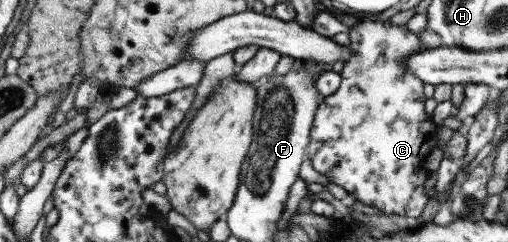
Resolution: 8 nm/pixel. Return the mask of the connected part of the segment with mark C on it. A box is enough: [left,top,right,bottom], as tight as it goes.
[309,19,441,222]

